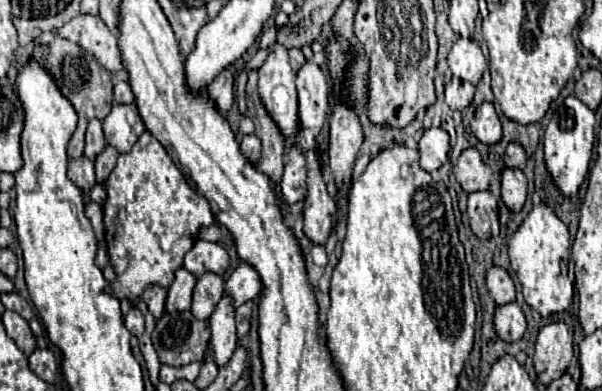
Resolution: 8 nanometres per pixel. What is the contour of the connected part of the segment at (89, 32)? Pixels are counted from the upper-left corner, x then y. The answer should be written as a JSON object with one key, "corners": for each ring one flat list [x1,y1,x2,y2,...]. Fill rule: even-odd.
{"corners":[[76,16,66,26,62,26,58,32,46,32,38,36,36,44,48,44,57,36,64,36,70,42,80,44,88,52,92,52,102,66,110,72,122,70,120,62,120,50,116,36,108,30,108,26,98,16]]}

